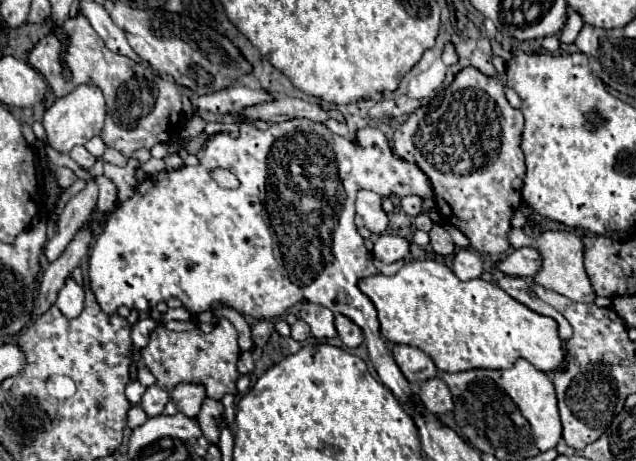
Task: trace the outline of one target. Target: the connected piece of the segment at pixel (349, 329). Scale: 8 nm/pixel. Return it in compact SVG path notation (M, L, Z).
M335 316L335 328L337 328L337 334L339 338L343 340L343 344L347 348L357 348L361 342L363 342L363 334L361 334L361 328L355 326L349 318L345 316Z

